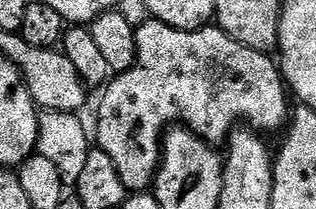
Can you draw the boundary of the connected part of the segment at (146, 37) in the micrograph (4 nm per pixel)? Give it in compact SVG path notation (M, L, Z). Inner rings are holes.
M150 17L145 20L144 25L136 28L136 32L137 56L134 59L134 63L131 65L129 71L114 74L104 90L100 92L102 95L101 104L97 107L97 135L95 131L96 146L103 153L107 153L107 157L111 157L112 163L115 164L115 169L119 169L119 177L123 177L123 185L125 186L126 192L144 191L156 180L157 164L161 162L163 136L167 128L170 125L176 124L178 121L187 125L197 135L200 135L202 139L206 139L214 145L224 144L228 140L229 132L233 130L235 124L238 122L237 115L245 115L244 122L261 133L277 130L277 132L280 132L286 126L287 120L291 115L291 102L289 103L290 92L287 90L284 74L280 66L275 62L272 54L264 51L256 51L239 41L235 41L227 32L221 30L216 25L196 27L193 31L188 31L187 29L177 29L171 25L167 25L163 21Z

